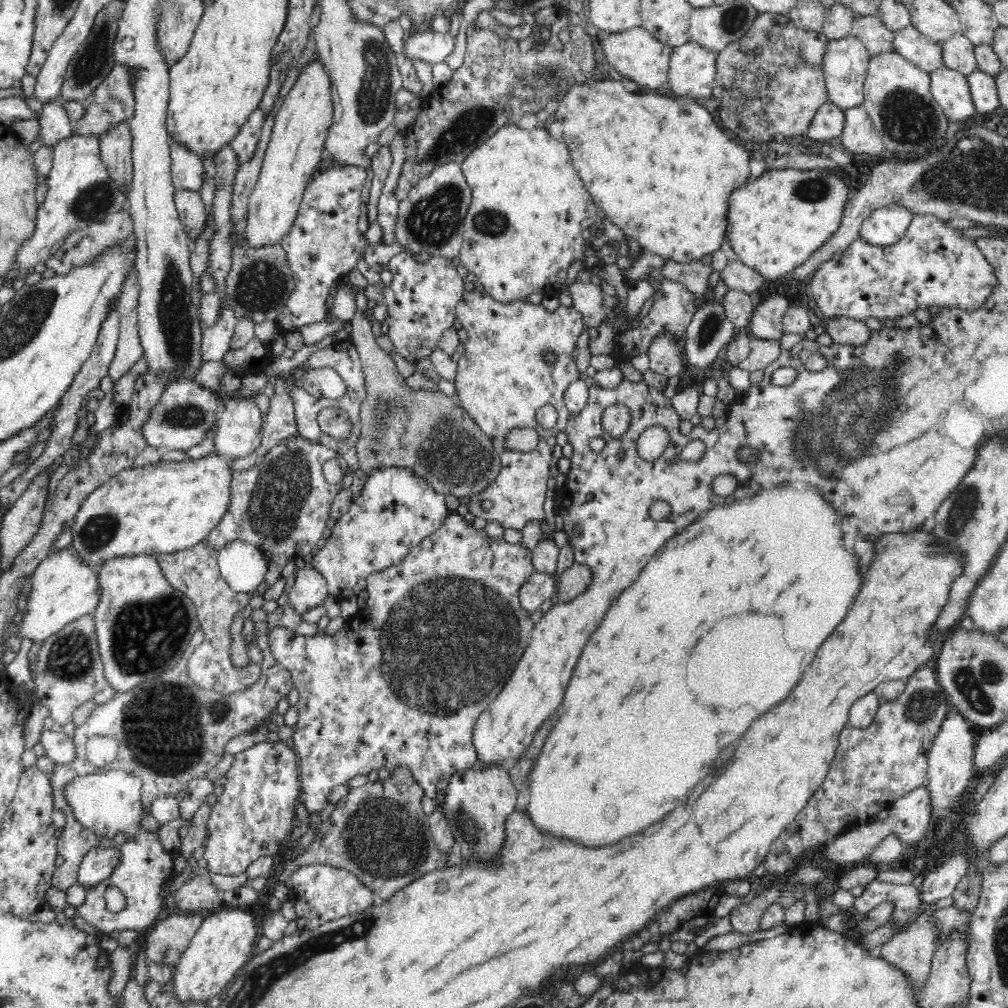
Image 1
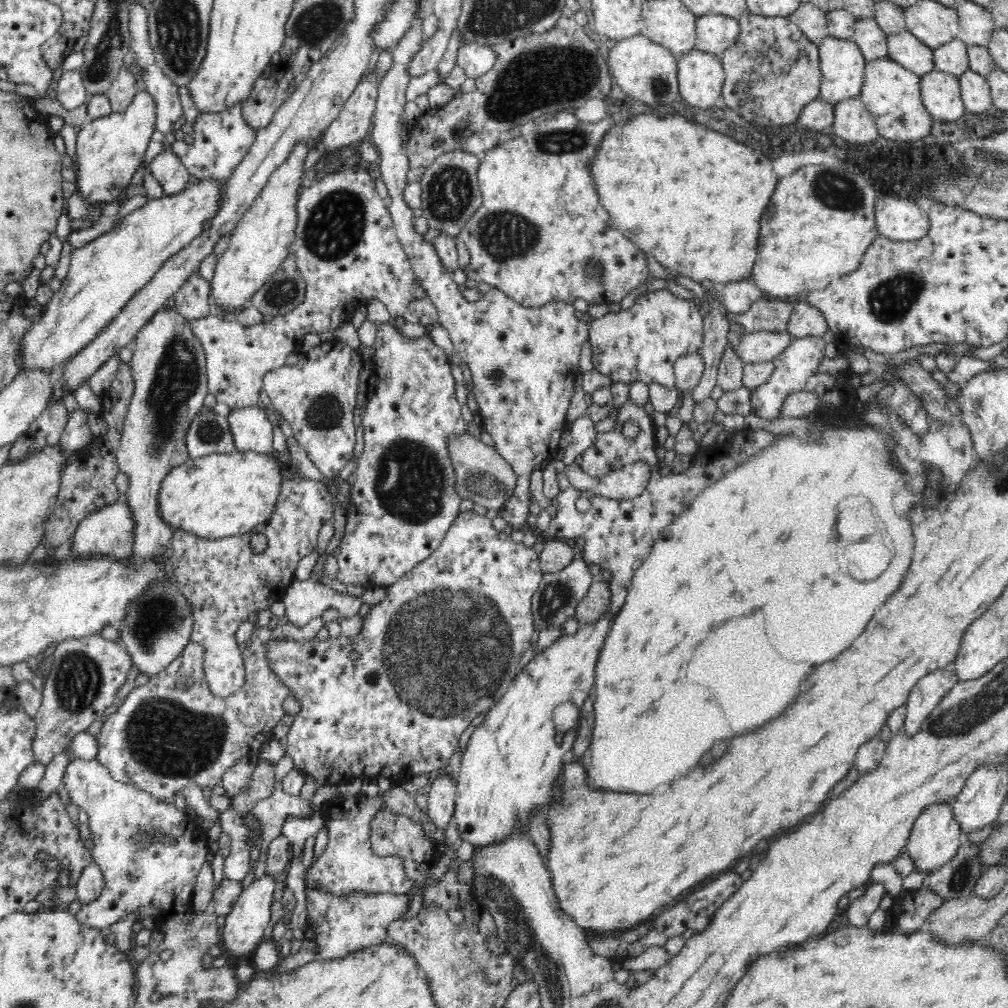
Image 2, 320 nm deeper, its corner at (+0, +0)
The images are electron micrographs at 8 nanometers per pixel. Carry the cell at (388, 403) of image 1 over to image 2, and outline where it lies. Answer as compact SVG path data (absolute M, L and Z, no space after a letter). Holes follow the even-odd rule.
M468 431L454 433L447 438L450 464L455 472L455 490L458 498L472 500L480 506L500 508L501 504L512 496L517 477L506 459L492 446Z

